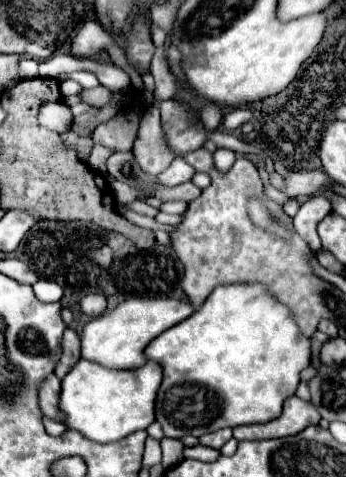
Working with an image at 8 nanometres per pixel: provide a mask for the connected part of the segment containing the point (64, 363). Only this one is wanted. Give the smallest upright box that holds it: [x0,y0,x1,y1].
[55,328,81,378]

